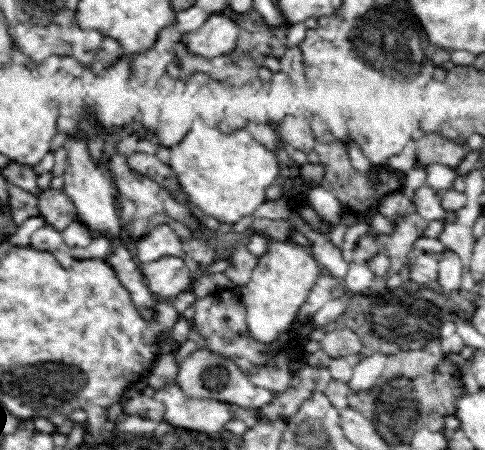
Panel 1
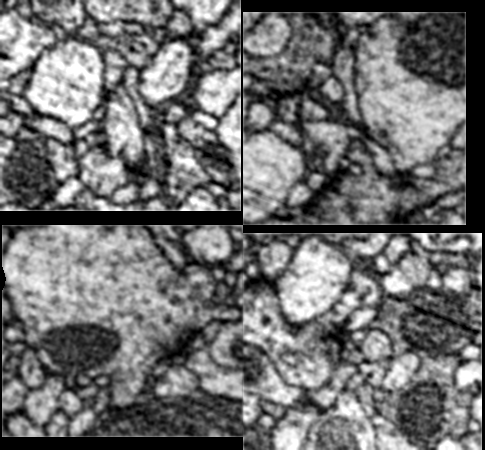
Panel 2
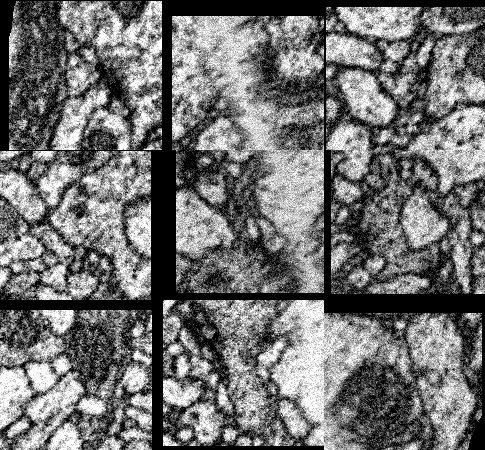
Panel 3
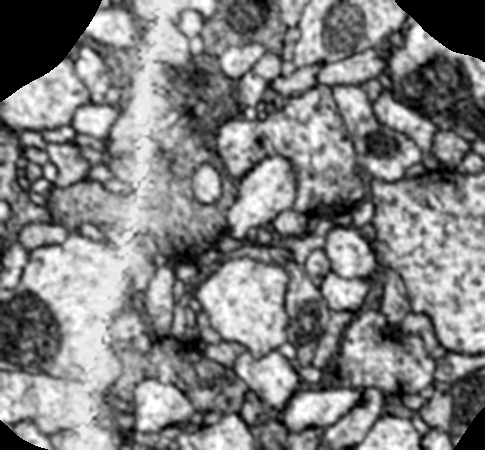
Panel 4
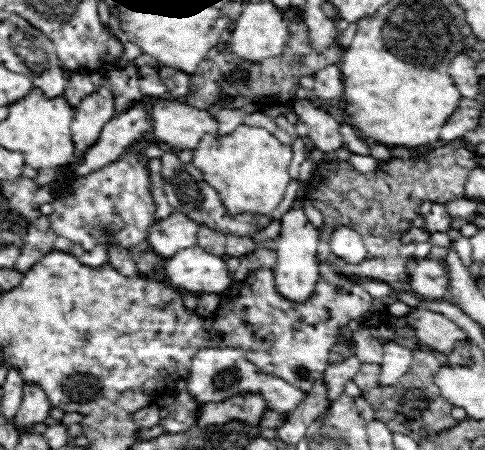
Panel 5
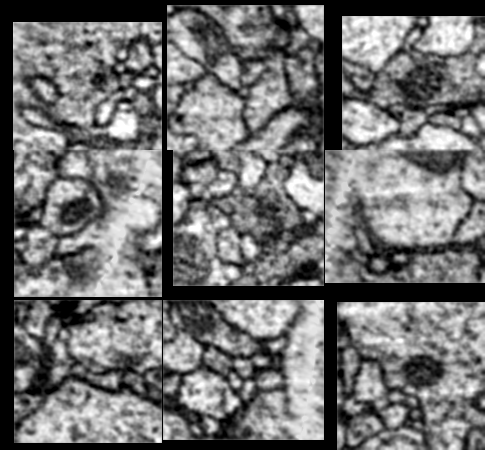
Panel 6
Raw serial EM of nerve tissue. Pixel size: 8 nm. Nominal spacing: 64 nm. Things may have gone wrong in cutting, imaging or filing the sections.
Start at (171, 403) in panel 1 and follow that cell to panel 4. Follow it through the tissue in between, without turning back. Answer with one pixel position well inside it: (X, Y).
(394, 114)

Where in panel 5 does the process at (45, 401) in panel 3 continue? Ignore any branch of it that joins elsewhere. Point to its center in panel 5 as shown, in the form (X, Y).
(434, 329)

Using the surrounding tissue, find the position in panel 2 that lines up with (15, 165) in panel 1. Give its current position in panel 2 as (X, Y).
(60, 124)

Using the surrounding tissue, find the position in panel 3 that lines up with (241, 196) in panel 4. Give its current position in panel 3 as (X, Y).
(210, 247)

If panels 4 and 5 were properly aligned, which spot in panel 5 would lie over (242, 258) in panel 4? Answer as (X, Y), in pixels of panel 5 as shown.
(276, 207)

